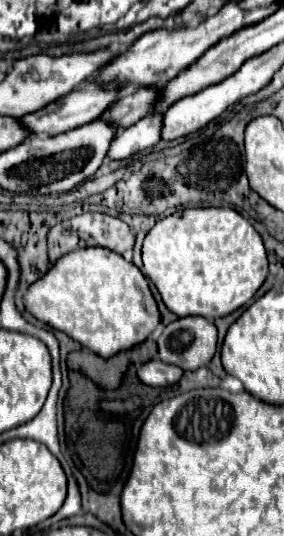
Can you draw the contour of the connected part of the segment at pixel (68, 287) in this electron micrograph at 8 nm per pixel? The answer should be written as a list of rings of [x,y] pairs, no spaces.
[[[86,247],[84,251],[72,251],[58,259],[56,267],[28,289],[24,301],[36,319],[64,331],[104,359],[144,343],[162,323],[160,311],[152,313],[146,307],[158,303],[142,271],[122,255],[104,251],[102,247]]]

